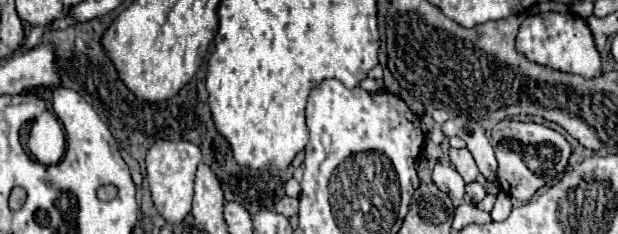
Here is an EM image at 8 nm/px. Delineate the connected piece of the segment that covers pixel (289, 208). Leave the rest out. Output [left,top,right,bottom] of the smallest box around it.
[276,196,298,218]

